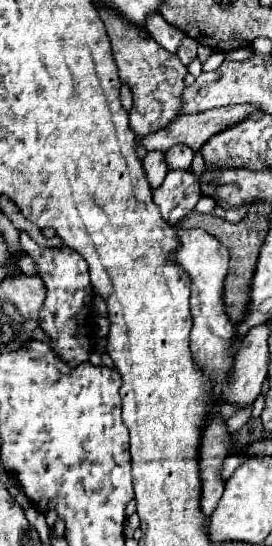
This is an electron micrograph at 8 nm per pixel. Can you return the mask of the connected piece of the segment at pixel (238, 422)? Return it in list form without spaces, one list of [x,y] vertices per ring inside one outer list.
[[[252,405],[240,409],[227,419],[227,430],[231,434],[237,433],[250,419],[252,413]]]

